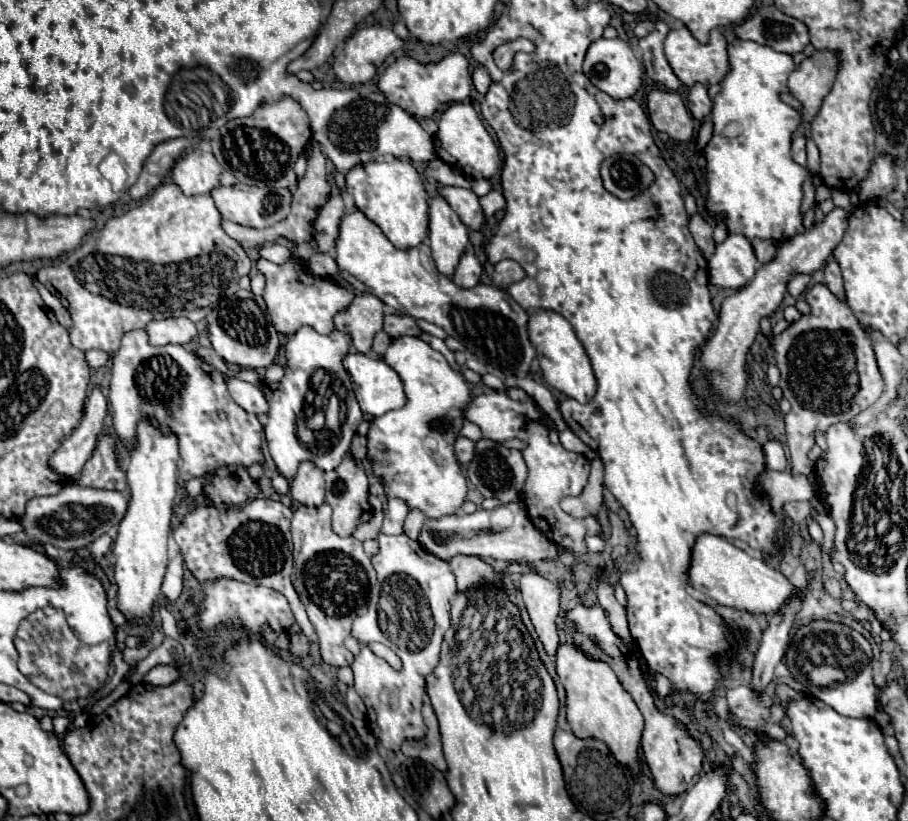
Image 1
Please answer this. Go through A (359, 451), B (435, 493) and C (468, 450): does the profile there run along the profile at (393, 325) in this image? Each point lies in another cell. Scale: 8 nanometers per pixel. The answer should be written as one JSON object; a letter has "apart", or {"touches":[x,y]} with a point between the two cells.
{"A":"apart","B":{"touches":[406,335]},"C":"apart"}

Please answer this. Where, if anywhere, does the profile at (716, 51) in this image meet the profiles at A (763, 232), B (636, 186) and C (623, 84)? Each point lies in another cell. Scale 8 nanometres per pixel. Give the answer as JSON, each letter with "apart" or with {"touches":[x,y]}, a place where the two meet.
{"A":{"touches":[728,64]},"B":"apart","C":"apart"}

